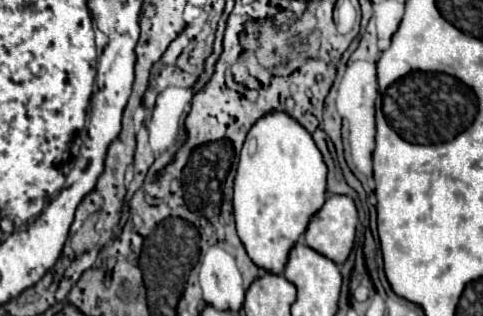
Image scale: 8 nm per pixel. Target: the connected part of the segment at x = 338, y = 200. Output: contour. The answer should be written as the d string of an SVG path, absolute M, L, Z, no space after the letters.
M327 195L325 205L307 225L305 243L331 261L343 263L353 249L355 227L357 209L353 199L347 195Z

